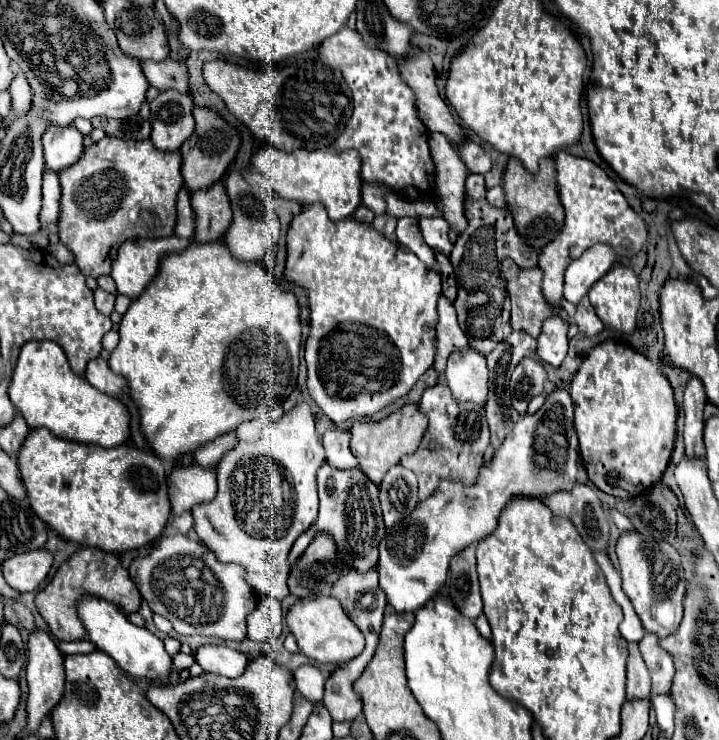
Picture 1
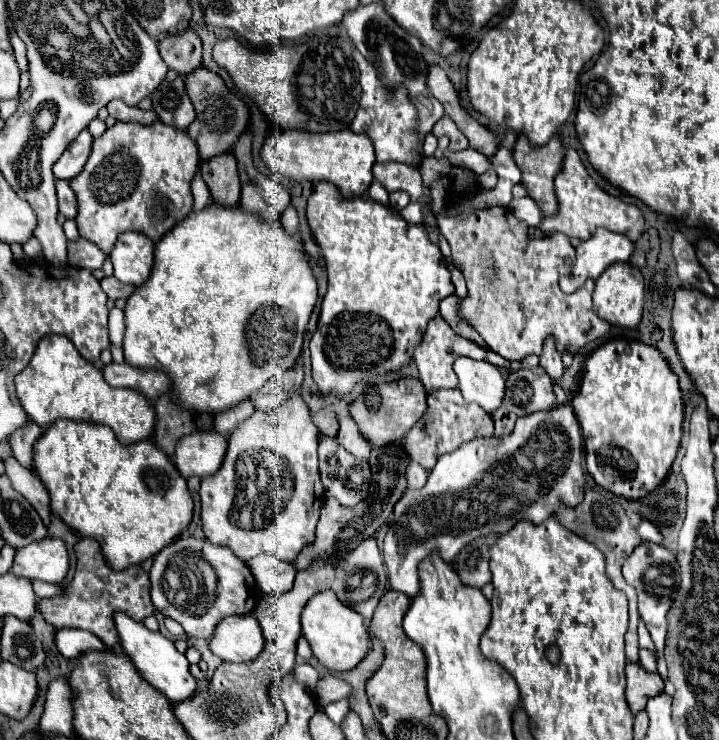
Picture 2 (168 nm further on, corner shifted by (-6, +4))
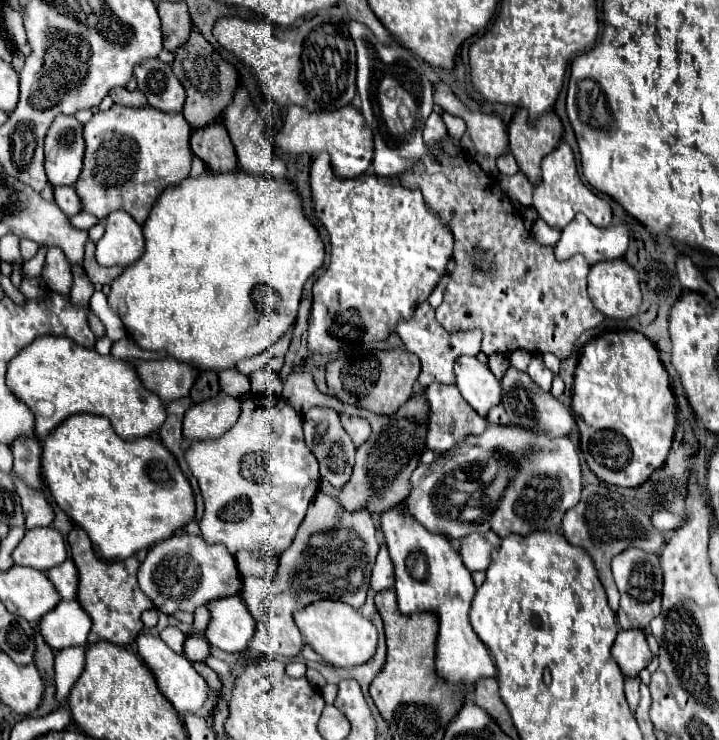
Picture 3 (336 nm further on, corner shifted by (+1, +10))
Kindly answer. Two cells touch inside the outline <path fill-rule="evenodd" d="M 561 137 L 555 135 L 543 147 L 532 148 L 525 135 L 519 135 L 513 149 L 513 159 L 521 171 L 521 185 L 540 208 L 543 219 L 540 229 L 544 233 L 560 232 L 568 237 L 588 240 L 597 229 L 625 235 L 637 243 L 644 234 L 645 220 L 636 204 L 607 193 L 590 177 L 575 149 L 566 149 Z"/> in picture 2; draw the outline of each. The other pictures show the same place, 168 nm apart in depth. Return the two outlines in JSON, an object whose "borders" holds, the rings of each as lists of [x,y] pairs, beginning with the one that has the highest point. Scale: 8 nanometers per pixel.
{"borders":[[[[519,135],[513,149],[514,162],[521,171],[521,185],[528,191],[527,195],[536,201],[536,205],[538,205],[542,216],[545,218],[553,217],[559,209],[554,183],[565,156],[565,147],[562,143],[561,137],[555,135],[543,147],[532,148],[527,137]]],[[[566,149],[561,170],[557,172],[554,187],[558,198],[559,209],[551,218],[543,217],[540,229],[544,233],[560,232],[568,237],[588,240],[597,229],[613,231],[625,235],[632,243],[637,243],[644,234],[645,220],[642,210],[636,204],[625,202],[622,198],[607,193],[590,177],[584,163],[575,149]]]]}

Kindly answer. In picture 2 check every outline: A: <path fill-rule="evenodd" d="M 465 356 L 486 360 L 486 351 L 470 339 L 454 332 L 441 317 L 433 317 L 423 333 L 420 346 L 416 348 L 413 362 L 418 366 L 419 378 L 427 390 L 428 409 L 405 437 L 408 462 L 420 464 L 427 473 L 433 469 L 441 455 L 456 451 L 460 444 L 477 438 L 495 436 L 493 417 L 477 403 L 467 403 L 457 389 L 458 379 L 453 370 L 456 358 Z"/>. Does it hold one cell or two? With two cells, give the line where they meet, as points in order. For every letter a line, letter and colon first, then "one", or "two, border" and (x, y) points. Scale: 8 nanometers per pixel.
A: two, border (456, 388), (435, 388), (427, 392)

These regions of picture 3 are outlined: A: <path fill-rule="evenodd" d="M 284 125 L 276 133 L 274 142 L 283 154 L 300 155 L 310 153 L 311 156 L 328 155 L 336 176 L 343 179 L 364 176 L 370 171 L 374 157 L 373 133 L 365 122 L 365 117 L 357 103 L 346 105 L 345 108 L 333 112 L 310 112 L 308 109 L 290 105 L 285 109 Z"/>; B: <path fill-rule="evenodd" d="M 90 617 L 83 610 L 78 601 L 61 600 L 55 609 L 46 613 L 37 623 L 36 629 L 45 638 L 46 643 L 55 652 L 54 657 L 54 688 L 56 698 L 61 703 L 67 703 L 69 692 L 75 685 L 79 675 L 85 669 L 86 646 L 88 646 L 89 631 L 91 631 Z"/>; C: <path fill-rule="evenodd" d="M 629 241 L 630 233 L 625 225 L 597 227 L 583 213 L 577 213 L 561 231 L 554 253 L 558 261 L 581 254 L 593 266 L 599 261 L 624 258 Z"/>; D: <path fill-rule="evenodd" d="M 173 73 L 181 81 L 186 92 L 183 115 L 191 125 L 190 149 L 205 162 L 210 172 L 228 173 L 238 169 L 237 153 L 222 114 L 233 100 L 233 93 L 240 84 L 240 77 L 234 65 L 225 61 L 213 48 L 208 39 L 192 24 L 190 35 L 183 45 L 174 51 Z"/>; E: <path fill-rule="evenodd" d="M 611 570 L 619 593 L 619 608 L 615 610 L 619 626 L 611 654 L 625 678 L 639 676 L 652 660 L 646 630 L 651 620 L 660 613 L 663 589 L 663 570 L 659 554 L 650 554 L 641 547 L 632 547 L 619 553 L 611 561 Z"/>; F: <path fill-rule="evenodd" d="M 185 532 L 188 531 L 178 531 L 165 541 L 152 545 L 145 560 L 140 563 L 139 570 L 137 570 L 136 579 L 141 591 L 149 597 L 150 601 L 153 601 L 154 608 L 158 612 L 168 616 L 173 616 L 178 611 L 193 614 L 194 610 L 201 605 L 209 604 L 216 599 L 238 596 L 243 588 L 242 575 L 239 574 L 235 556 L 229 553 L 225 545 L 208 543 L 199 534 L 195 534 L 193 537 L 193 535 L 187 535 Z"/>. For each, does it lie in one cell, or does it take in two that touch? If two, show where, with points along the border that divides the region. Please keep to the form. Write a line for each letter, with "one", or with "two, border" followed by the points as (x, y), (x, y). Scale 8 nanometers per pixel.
A: one
B: two, border (85, 646), (68, 646), (60, 648), (55, 653)
C: one
D: two, border (221, 118), (216, 118), (192, 130)
E: two, border (619, 628), (642, 627), (646, 629)
F: one

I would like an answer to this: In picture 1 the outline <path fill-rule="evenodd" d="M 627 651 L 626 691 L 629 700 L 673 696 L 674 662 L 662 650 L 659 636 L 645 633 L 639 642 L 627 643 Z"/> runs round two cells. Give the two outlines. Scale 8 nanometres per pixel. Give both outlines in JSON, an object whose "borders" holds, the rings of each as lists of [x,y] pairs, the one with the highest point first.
{"borders":[[[[644,634],[638,642],[639,651],[643,657],[651,679],[651,696],[673,696],[674,662],[666,651],[662,650],[661,638],[653,634]]],[[[638,642],[627,643],[626,662],[627,698],[652,698],[650,674],[643,663]]]]}

